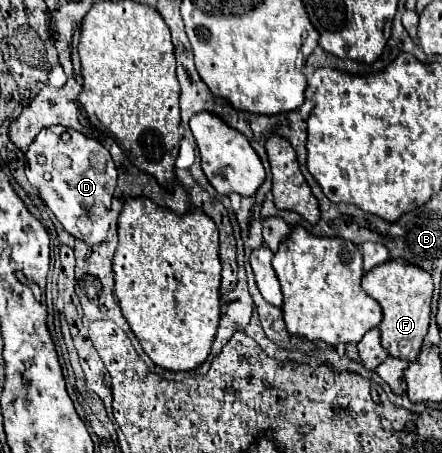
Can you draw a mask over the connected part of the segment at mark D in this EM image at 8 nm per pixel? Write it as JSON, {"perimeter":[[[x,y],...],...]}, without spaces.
{"perimeter":[[[50,126],[34,138],[34,144],[26,152],[26,162],[28,180],[34,182],[40,198],[58,218],[64,230],[88,246],[104,242],[110,228],[110,202],[118,178],[110,152],[98,140],[72,128]]]}

